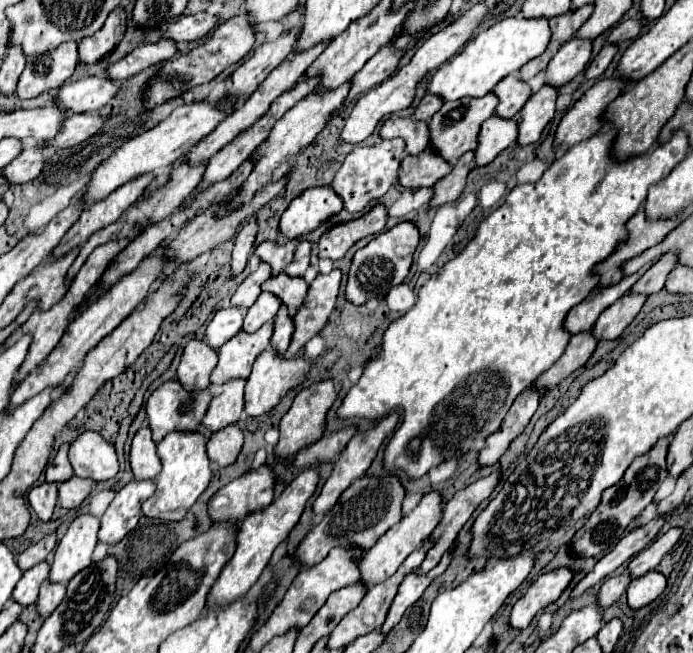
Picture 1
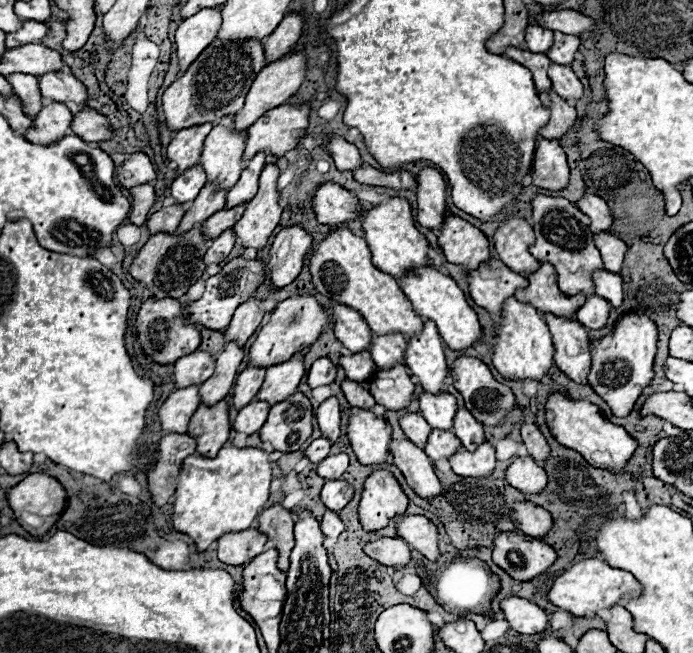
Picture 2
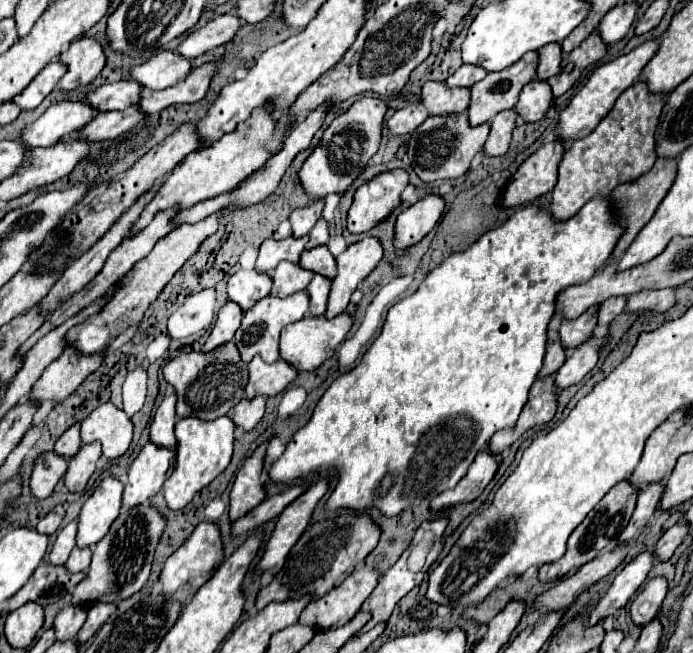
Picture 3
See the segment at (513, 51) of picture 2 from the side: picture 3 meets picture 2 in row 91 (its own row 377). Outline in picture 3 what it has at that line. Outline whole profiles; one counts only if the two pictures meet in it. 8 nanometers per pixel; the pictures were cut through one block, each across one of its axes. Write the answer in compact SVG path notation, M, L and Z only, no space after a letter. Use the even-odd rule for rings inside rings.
M548 328L548 344L546 344L546 356L544 356L544 364L542 370L538 374L538 378L546 378L552 376L562 364L566 362L566 350L560 346L560 336L556 328Z

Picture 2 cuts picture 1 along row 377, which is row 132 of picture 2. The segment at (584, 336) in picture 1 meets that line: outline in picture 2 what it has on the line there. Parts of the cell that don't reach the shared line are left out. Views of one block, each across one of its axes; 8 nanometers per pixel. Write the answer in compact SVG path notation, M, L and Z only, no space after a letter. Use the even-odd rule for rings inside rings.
M554 90L540 94L540 100L546 108L550 108L550 122L540 130L540 134L548 140L560 140L566 132L576 124L576 110L566 100L562 100Z

